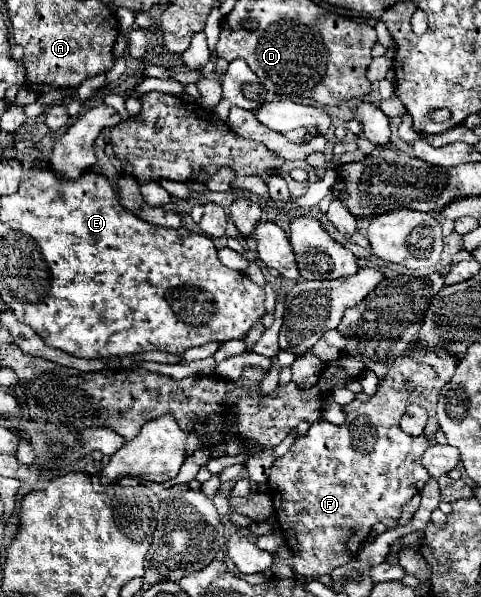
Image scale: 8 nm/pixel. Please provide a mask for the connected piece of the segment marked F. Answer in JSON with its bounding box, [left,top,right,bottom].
[268,347,458,579]

